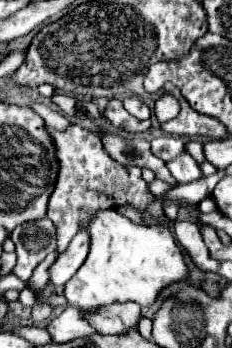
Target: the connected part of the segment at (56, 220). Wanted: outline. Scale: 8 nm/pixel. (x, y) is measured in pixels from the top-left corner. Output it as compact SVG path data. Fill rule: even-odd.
M69 124L67 130L59 132L51 126L45 126L47 134L51 136L51 142L55 144L55 158L59 160L59 176L55 182L55 192L51 194L49 206L47 206L47 218L55 224L57 230L57 250L59 254L67 248L71 238L81 230L81 222L87 220L87 212L95 212L99 208L133 208L141 212L145 226L155 224L169 224L169 218L163 216L163 220L155 220L147 212L147 200L151 200L151 192L147 188L147 182L141 176L139 166L121 166L115 160L111 160L97 134L91 130L81 128L79 124Z

